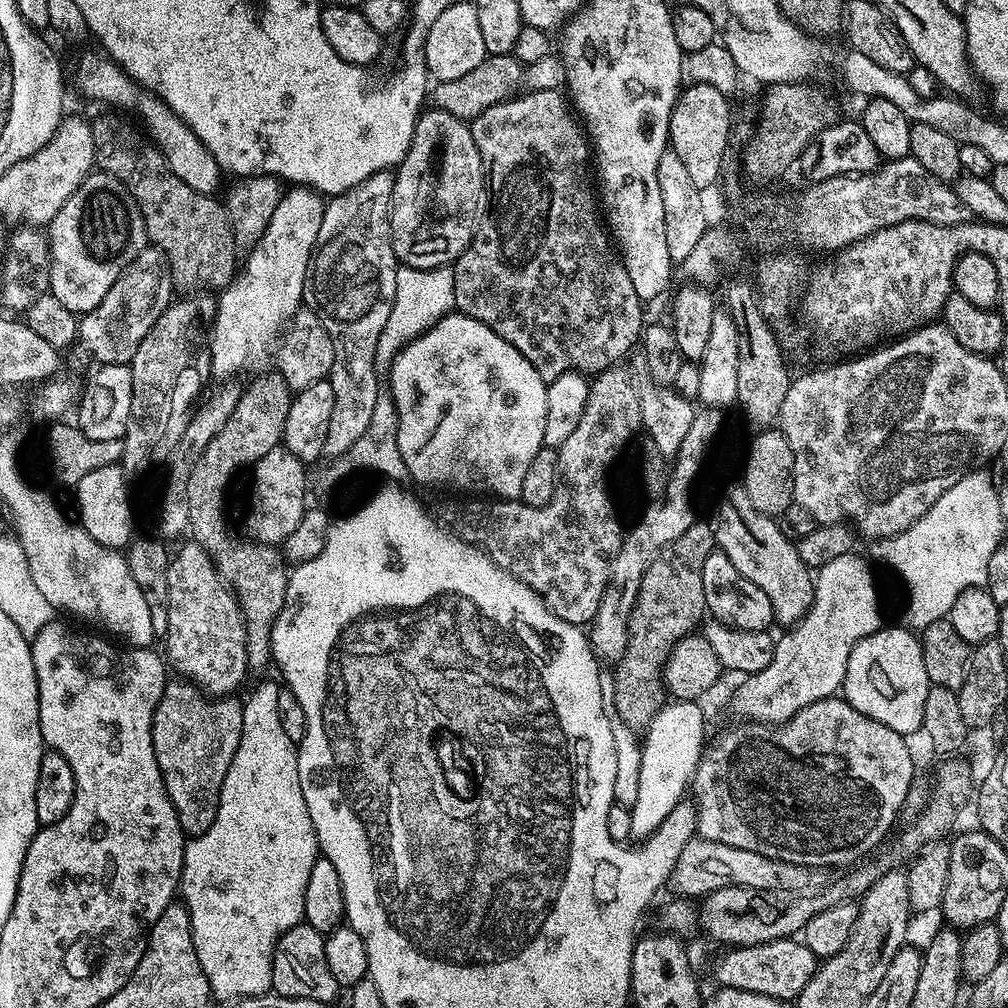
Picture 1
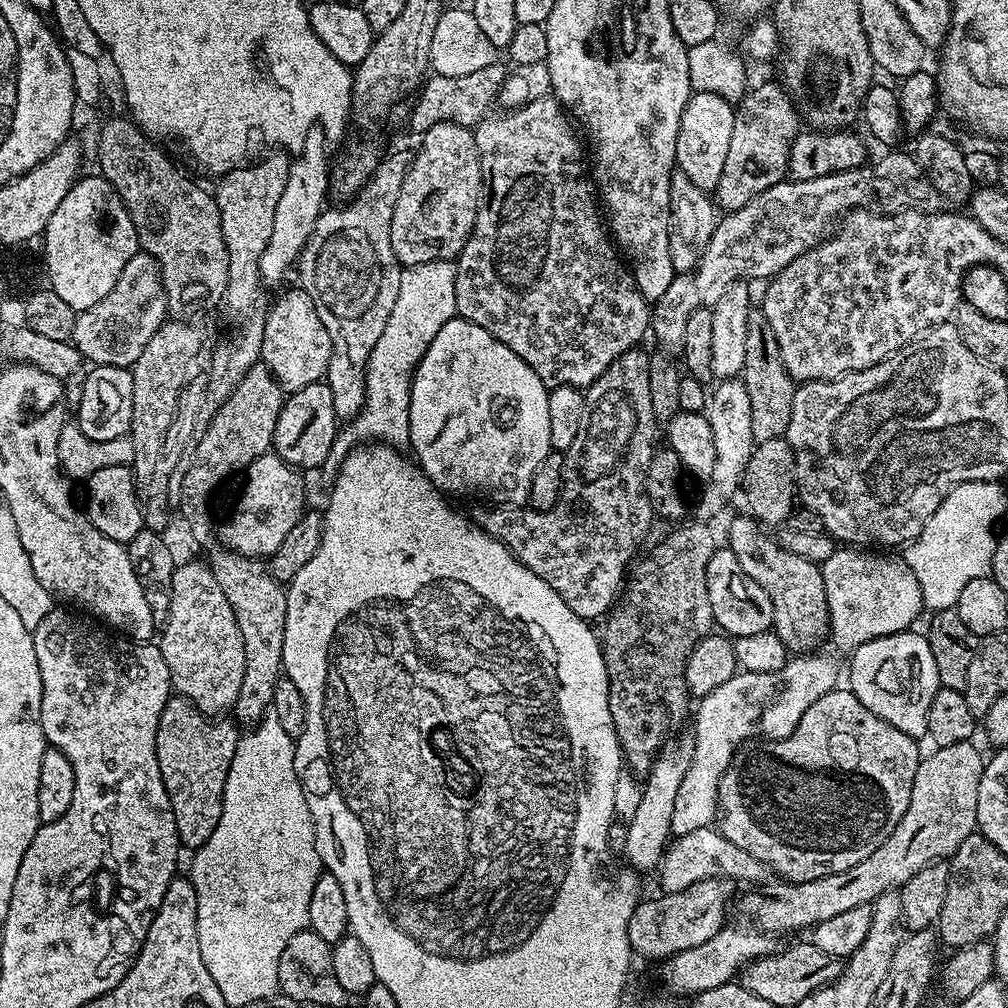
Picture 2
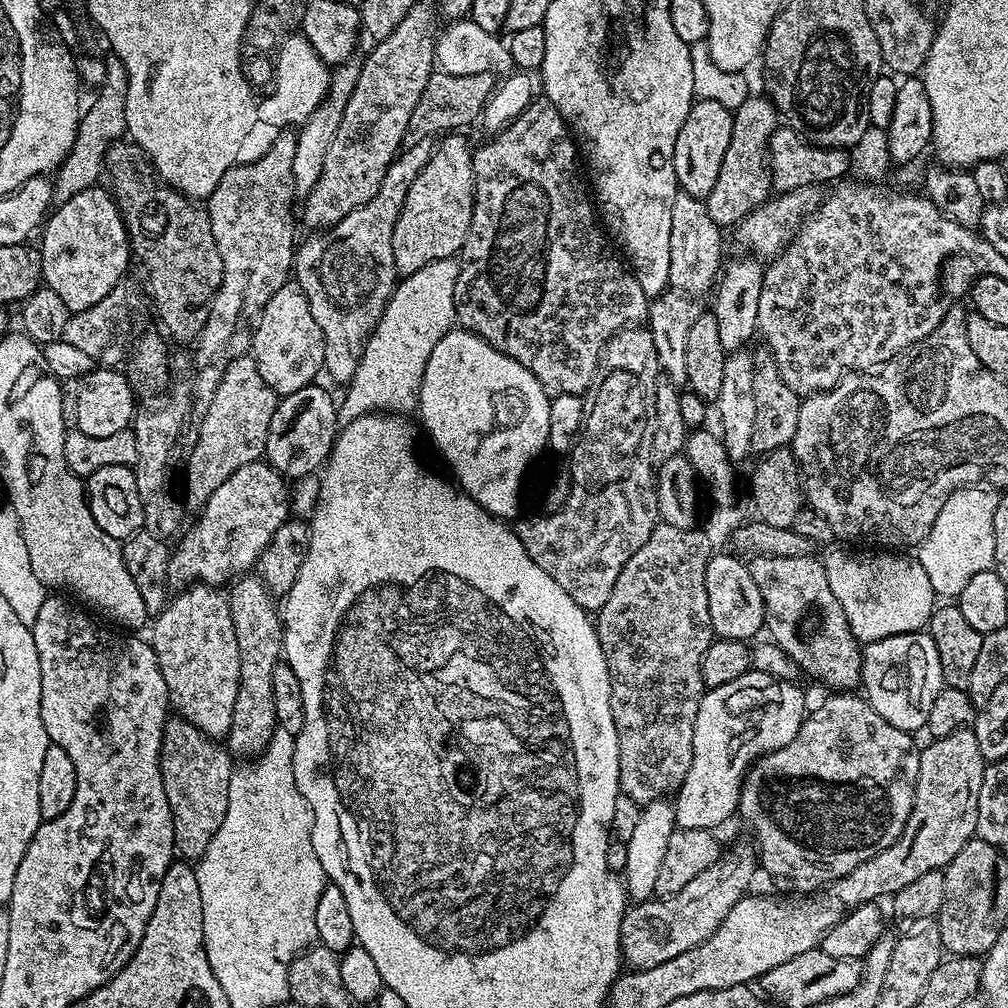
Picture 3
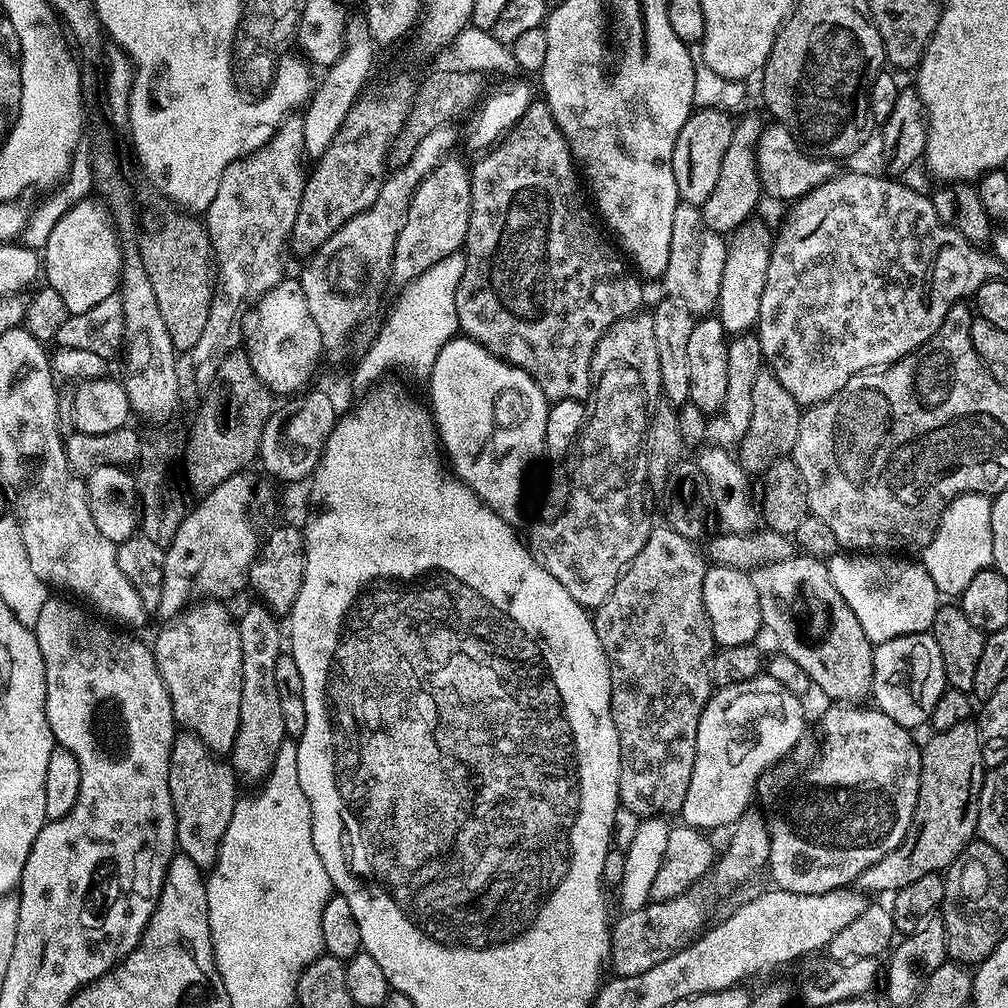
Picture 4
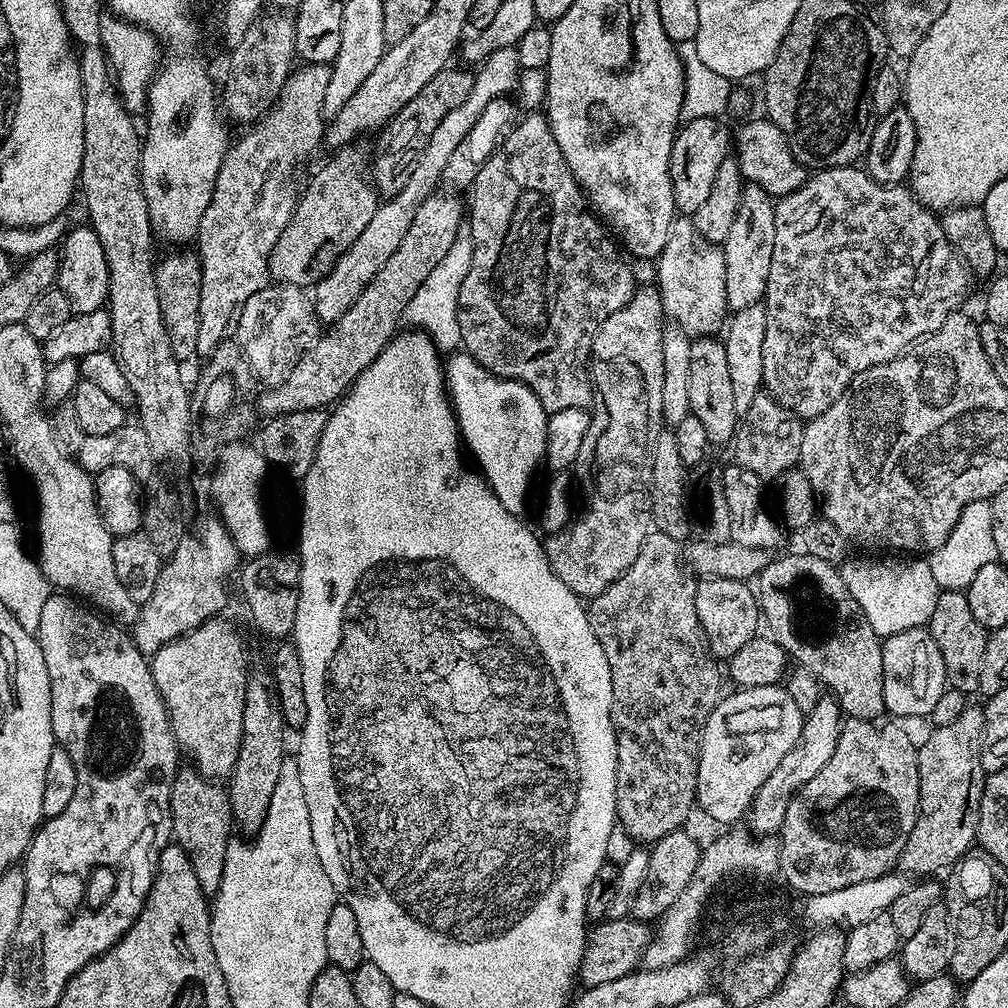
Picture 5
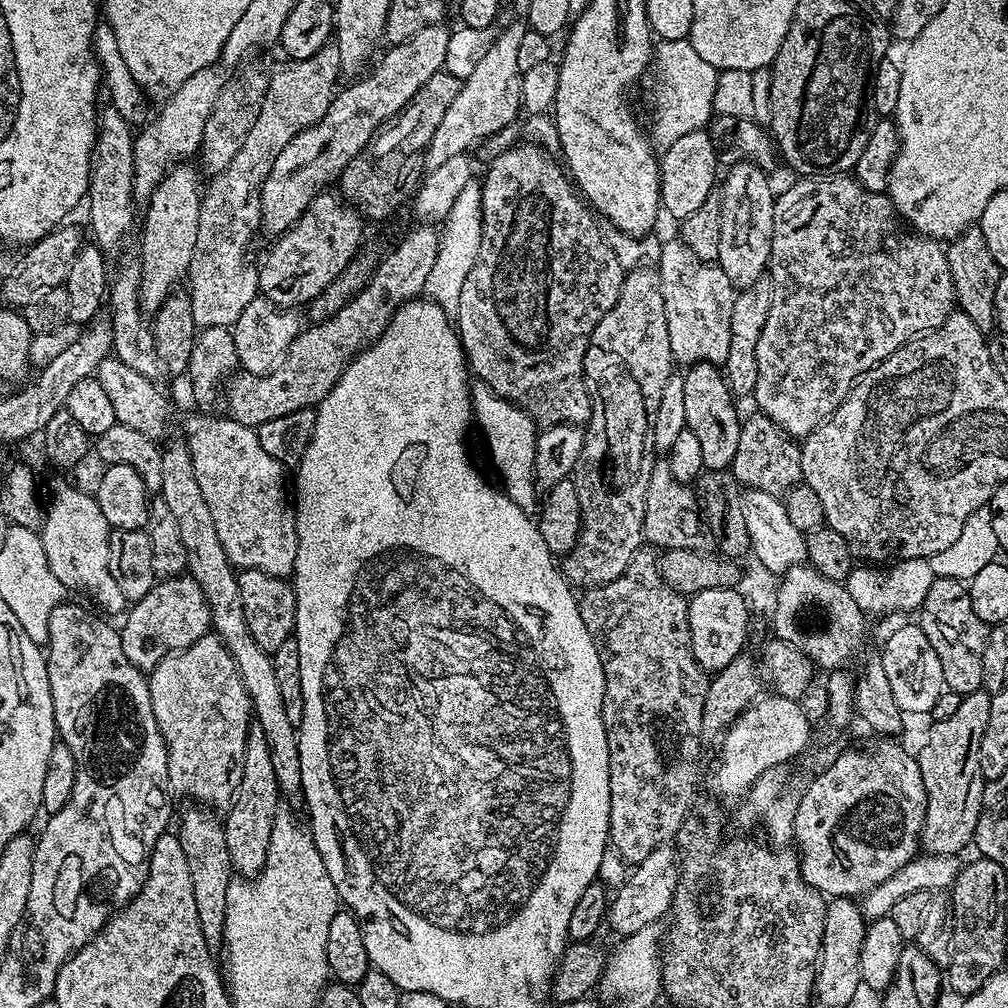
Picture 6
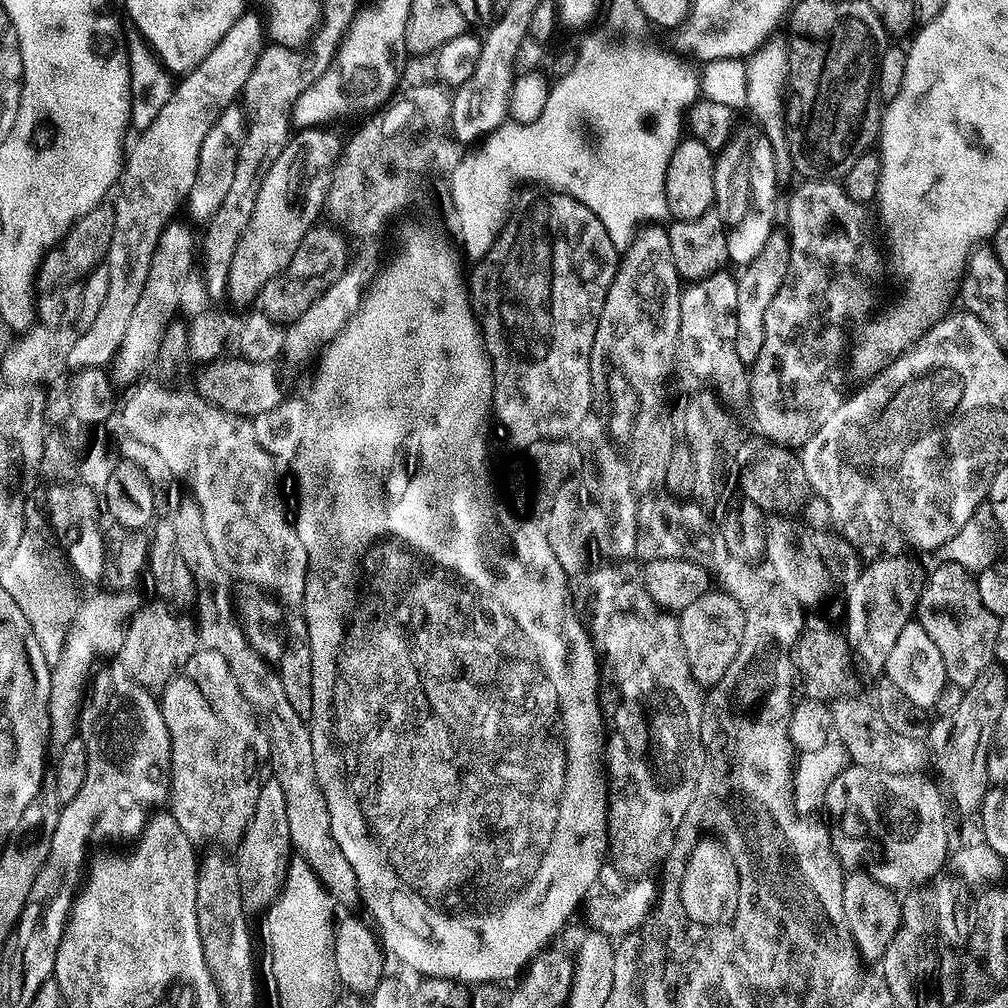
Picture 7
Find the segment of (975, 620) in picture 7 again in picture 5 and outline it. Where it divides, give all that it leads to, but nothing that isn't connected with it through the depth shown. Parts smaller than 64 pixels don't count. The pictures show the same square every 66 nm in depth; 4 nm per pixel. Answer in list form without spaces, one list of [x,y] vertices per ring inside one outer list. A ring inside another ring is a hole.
[[[960,590],[941,591],[934,614],[926,627],[942,654],[945,681],[962,693],[975,693],[978,689],[978,673],[982,670],[982,657],[986,654],[988,632],[980,625],[978,618],[974,618],[967,595]]]

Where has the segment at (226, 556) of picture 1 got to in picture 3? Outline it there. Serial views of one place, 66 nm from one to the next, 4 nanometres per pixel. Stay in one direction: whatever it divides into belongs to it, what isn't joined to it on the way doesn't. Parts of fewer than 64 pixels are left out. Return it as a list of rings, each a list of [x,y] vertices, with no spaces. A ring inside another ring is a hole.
[[[241,354],[225,366],[222,382],[218,384],[218,390],[214,390],[214,398],[210,398],[206,414],[199,417],[200,433],[196,441],[194,436],[186,456],[188,469],[184,472],[182,500],[189,509],[203,508],[210,494],[214,494],[214,490],[234,474],[234,470],[242,470],[242,466],[263,457],[277,399],[276,392],[270,390],[262,374],[258,374],[258,366],[251,354]],[[244,574],[231,581],[226,599],[232,611],[234,634],[238,638],[240,667],[234,722],[230,724],[226,747],[233,757],[256,758],[277,732],[273,675],[274,666],[278,666],[284,651],[284,622],[277,601],[255,574]]]

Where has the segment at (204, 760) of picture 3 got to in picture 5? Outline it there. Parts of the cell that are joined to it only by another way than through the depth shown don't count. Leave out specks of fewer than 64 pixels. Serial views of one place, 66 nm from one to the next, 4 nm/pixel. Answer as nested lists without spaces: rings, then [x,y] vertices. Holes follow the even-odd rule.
[[[191,766],[181,767],[172,783],[170,810],[172,811],[172,840],[190,858],[198,886],[206,894],[215,894],[222,882],[222,866],[226,850],[233,839],[232,804],[227,791],[219,783],[197,772]]]

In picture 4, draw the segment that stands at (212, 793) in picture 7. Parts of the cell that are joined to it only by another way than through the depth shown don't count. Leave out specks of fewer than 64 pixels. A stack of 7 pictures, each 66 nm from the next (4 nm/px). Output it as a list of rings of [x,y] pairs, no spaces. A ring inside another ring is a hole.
[[[206,600],[195,603],[192,607],[189,607],[186,611],[175,617],[171,622],[165,623],[168,625],[157,634],[156,644],[154,643],[156,665],[162,674],[162,682],[170,694],[172,713],[174,714],[177,725],[183,731],[192,732],[213,754],[231,753],[232,747],[234,746],[234,738],[238,734],[238,710],[242,710],[242,642],[238,638],[238,623],[234,619],[234,616],[228,613],[228,607],[229,605],[227,603],[219,600]]]

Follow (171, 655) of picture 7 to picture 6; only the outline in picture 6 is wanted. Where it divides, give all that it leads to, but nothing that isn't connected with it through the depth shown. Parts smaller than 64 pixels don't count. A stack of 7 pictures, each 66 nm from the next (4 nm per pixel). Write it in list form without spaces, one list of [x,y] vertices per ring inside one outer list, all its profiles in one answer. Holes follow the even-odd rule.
[[[188,574],[160,580],[146,598],[135,601],[127,609],[124,618],[124,628],[119,629],[122,650],[126,650],[126,658],[130,658],[134,667],[145,674],[151,673],[173,652],[189,648],[198,638],[209,635],[212,628],[212,611],[206,594]]]

